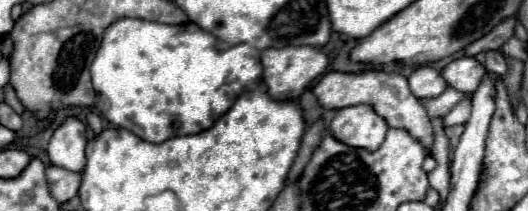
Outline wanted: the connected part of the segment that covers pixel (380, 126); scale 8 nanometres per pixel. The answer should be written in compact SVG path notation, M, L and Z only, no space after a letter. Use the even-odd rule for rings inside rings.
M356 104L336 110L336 116L330 122L330 134L348 146L376 150L386 136L388 124L378 116L372 106Z

